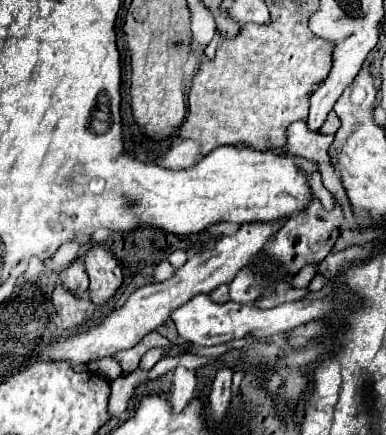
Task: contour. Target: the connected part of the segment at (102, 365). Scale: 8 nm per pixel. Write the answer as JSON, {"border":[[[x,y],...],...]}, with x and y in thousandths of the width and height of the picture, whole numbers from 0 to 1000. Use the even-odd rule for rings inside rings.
{"border":[[[269,823],[269,828],[249,828],[228,837],[233,855],[275,869],[275,874],[301,874],[316,860],[316,841],[301,823]]]}

